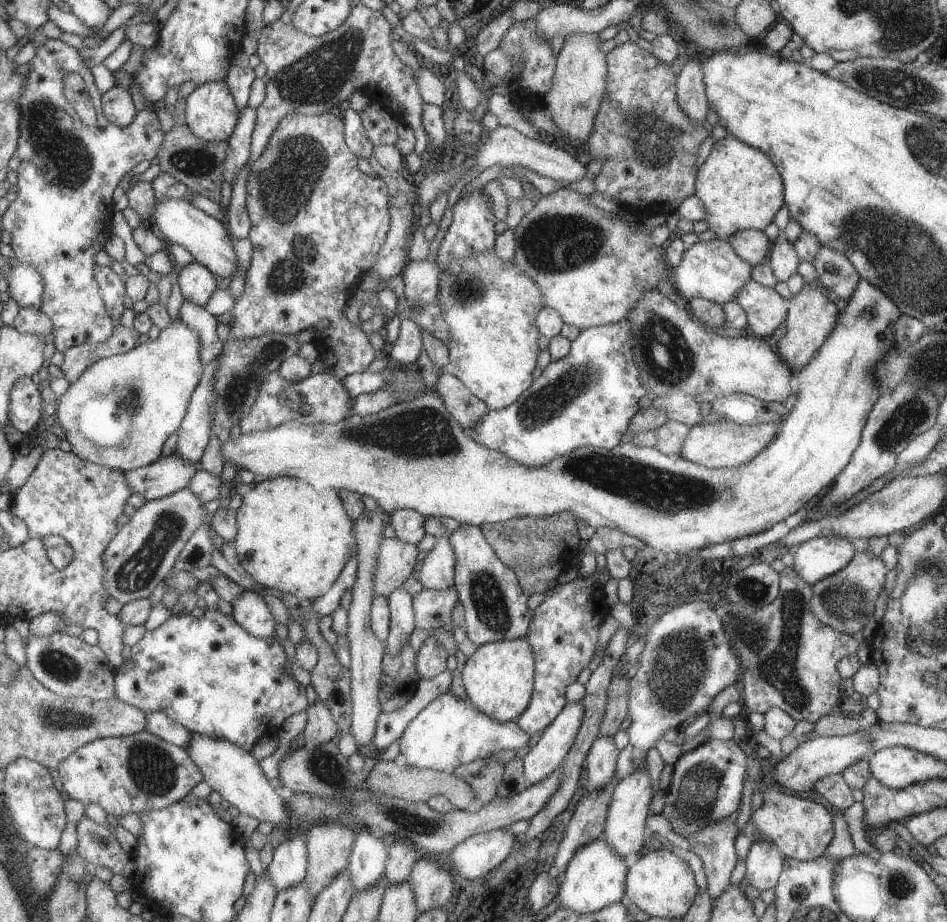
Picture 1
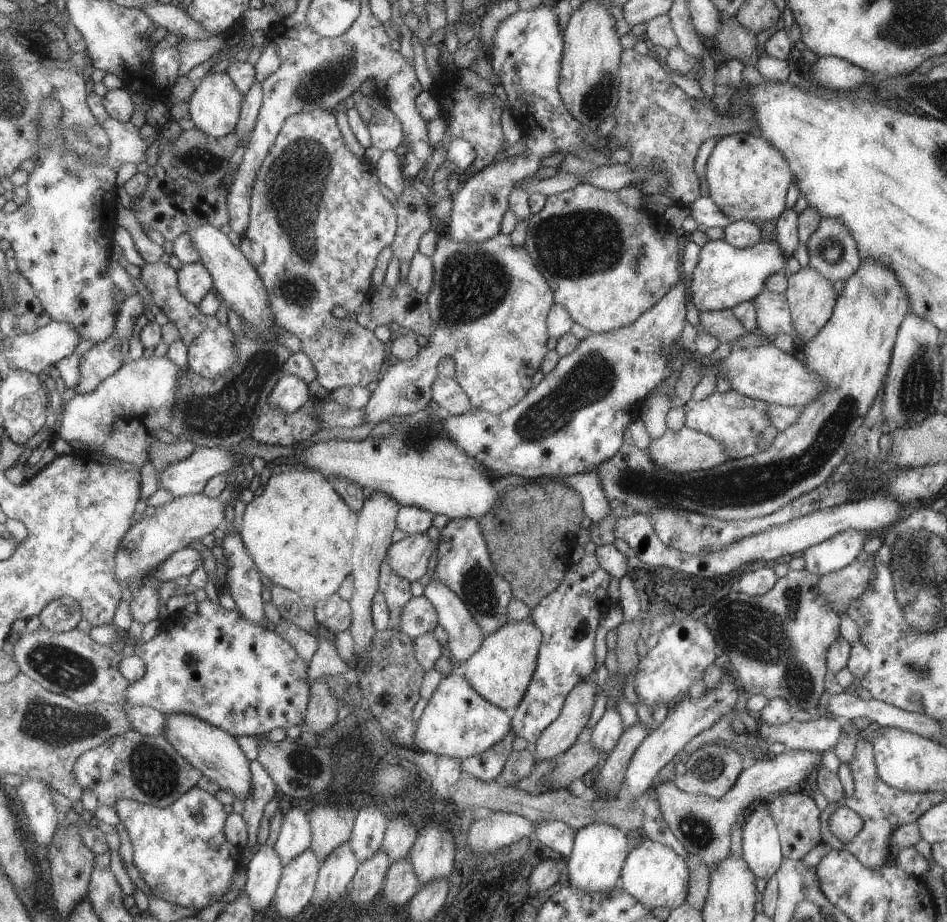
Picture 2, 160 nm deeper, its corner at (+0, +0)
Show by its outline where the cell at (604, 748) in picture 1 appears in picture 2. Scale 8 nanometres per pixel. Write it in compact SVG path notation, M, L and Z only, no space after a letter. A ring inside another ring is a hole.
M607 705L603 716L597 720L595 726L590 731L588 738L590 744L604 753L611 753L619 736L624 731L624 725L615 707Z

